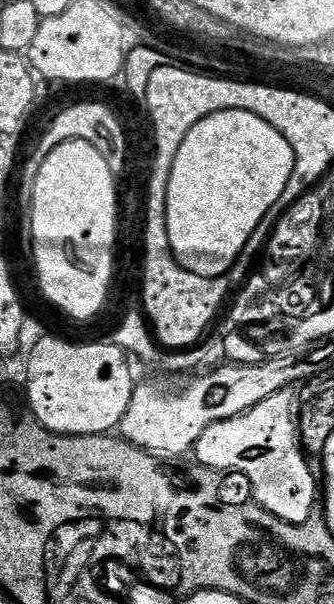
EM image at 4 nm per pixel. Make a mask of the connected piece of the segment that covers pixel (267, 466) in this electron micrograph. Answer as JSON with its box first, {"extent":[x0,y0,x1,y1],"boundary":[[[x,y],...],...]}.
{"extent":[195,388,318,526],"boundary":[[[283,388],[278,394],[270,394],[266,402],[258,402],[258,406],[254,406],[249,412],[243,412],[242,415],[229,420],[214,422],[214,426],[207,428],[196,443],[195,463],[201,468],[215,468],[220,474],[237,472],[238,475],[245,476],[249,486],[252,487],[251,499],[265,512],[277,520],[284,521],[288,526],[304,524],[317,511],[318,488],[316,492],[316,476],[308,465],[309,457],[301,445],[297,429],[297,413],[298,396],[292,388]]]}

